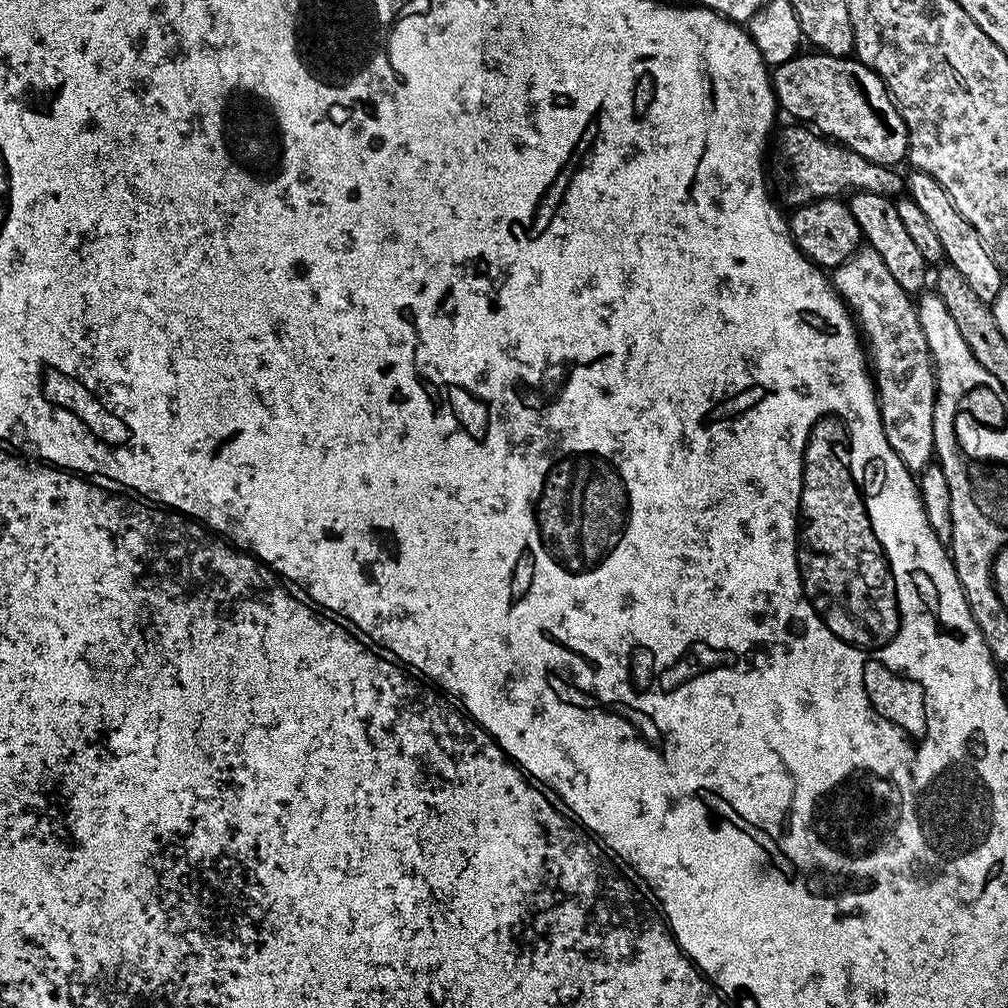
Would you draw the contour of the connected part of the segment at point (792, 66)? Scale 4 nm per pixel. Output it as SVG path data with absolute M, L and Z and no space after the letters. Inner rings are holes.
M817 51L816 56L797 54L771 69L772 89L777 105L792 115L796 122L810 121L821 136L862 154L869 164L900 166L908 154L908 131L902 114L888 93L887 86L873 68L848 56L829 56Z

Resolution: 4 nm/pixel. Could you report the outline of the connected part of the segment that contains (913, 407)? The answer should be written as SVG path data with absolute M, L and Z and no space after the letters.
M867 246L860 247L844 264L838 265L831 273L832 287L843 298L852 313L852 319L866 345L866 355L874 373L876 398L880 401L880 417L884 423L884 433L892 449L902 458L908 471L919 474L933 463L934 446L934 402L936 401L936 370L932 367L932 355L926 346L925 335L918 322L913 297L886 270L886 262Z

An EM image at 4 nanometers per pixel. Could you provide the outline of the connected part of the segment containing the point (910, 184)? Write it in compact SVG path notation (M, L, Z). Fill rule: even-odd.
M915 170L909 173L906 176L906 194L914 202L918 202L922 214L926 214L926 219L930 221L930 227L938 234L942 242L944 260L952 264L958 274L962 274L962 278L970 286L970 290L974 290L977 298L982 298L982 302L991 306L1006 286L1005 273L1001 272L998 266L994 266L994 258L986 254L986 246L982 246L978 230L974 230L974 226L970 226L970 222L966 222L962 214L958 214L958 206L954 206L950 194L946 194L946 190L942 190L942 186L934 182L930 174Z

